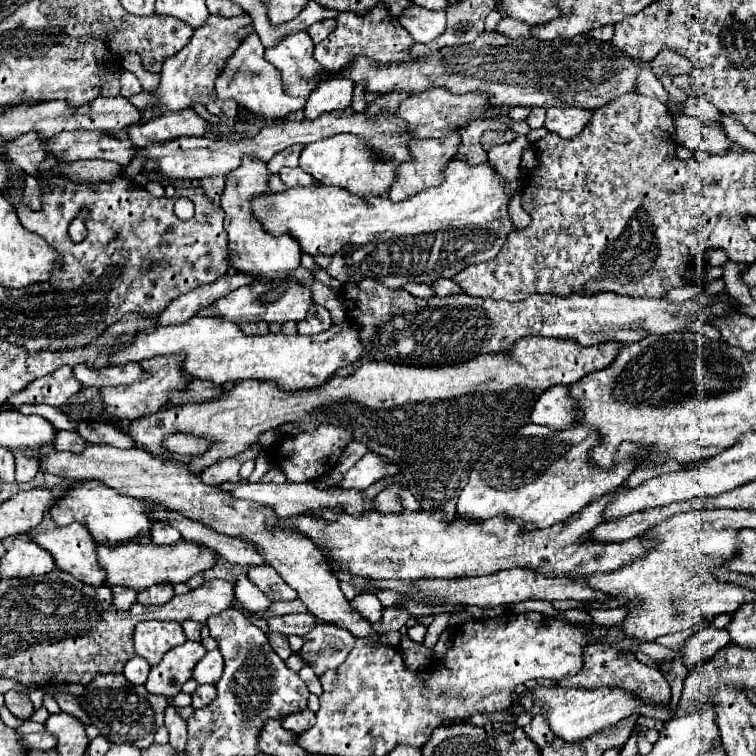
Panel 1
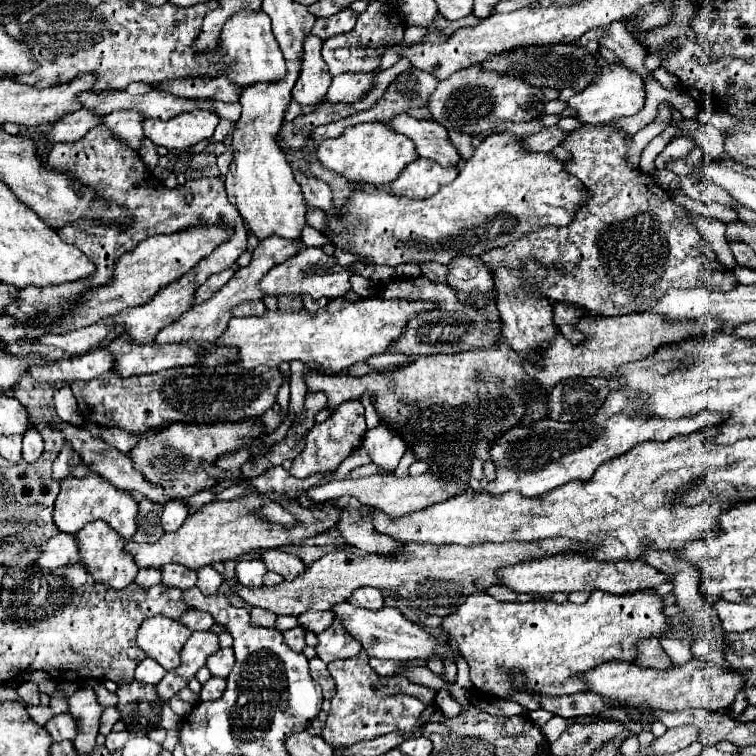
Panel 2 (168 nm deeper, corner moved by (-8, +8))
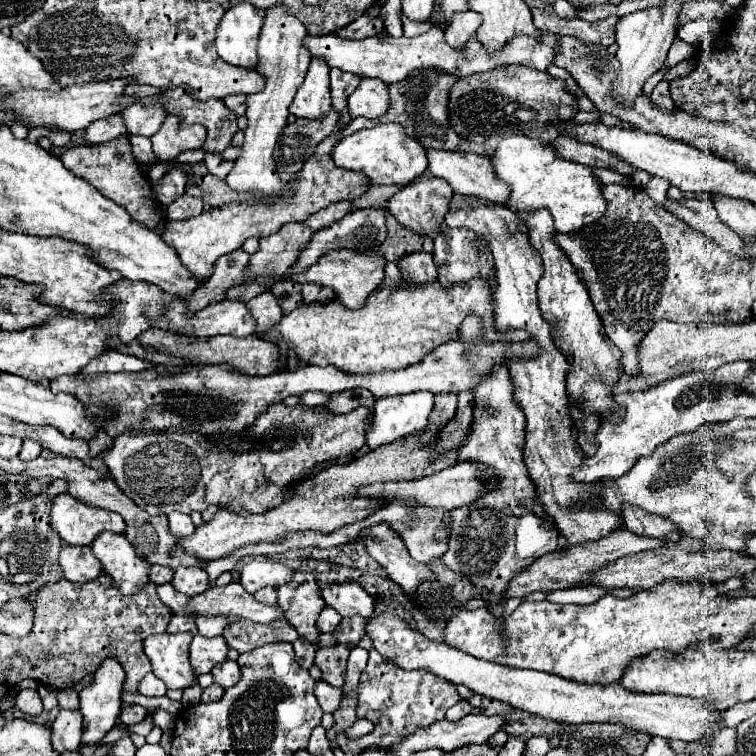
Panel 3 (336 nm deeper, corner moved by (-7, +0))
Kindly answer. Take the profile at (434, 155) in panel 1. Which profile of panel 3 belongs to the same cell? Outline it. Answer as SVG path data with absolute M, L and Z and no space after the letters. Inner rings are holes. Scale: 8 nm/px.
M420 176L418 180L414 180L410 186L406 186L388 200L388 210L404 228L412 230L418 236L430 236L442 230L450 198L452 198L452 188L444 180L438 180L434 176L432 178Z

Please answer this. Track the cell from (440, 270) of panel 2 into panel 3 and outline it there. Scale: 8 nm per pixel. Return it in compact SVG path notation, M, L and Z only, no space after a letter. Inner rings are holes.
M428 252L406 254L396 264L400 268L402 278L408 284L428 284L436 278L436 266L434 266L432 254L428 254Z

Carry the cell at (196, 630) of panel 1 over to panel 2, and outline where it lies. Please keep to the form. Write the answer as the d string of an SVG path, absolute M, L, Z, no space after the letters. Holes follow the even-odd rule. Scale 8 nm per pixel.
M201 610L185 612L185 616L181 616L179 622L185 624L189 630L209 630L213 626L213 618Z

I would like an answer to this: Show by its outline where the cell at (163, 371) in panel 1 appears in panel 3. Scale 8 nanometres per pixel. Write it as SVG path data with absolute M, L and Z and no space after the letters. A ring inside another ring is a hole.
M288 222L280 228L280 232L262 238L256 254L250 256L250 272L256 274L256 282L264 286L272 286L274 278L284 276L286 270L298 260L302 244L312 238L312 230L302 222Z

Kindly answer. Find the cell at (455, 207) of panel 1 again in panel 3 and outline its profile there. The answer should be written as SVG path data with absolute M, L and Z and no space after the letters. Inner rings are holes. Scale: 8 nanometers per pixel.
M508 136L500 142L492 156L496 176L512 186L508 206L516 212L534 212L548 208L554 216L556 232L576 232L596 222L606 212L602 184L590 166L564 160L554 152L552 144L528 136Z

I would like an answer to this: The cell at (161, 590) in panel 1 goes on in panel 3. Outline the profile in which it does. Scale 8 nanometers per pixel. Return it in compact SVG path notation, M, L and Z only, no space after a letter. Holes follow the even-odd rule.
M176 568L176 574L172 578L172 586L186 594L186 596L196 596L208 590L208 574L202 568Z

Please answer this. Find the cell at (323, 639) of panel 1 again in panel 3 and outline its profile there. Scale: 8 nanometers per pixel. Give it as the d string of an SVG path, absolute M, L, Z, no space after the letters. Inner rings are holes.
M352 616L352 618L342 618L340 626L336 628L336 638L338 644L348 644L348 646L356 646L358 640L366 634L366 618L362 616Z

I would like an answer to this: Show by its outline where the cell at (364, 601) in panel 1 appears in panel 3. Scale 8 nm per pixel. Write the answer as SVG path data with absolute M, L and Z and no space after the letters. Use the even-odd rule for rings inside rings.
M334 582L322 586L322 598L326 606L338 610L342 616L370 618L374 612L374 598L358 582Z

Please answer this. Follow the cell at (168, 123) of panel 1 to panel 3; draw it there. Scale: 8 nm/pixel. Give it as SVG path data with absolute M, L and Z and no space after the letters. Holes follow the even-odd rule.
M166 116L160 130L150 138L158 160L172 162L180 152L202 148L206 142L206 128L200 124L180 126L180 116Z

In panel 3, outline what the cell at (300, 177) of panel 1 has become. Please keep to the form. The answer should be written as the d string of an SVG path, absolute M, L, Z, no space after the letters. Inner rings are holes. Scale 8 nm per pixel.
M334 202L334 204L326 206L324 210L312 214L312 216L306 220L306 224L312 228L312 232L318 232L320 228L326 228L326 226L330 226L332 222L344 218L350 210L352 210L352 204L350 204L350 202Z

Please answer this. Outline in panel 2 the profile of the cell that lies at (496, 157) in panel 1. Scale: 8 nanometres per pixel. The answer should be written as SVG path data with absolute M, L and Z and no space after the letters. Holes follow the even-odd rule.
M557 126L553 128L545 128L537 134L531 134L527 138L521 140L521 148L525 152L551 152L555 146L559 146L559 142L565 138L565 132L559 130Z

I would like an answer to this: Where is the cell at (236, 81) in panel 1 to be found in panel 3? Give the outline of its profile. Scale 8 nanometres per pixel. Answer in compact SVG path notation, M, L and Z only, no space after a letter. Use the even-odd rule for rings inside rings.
M242 2L242 4L230 6L226 10L226 14L222 16L222 20L218 24L218 34L216 34L216 48L218 48L220 58L226 60L228 64L234 64L234 66L256 68L256 64L258 64L256 44L258 44L260 28L264 26L264 16L266 16L266 12L258 10L250 2Z

